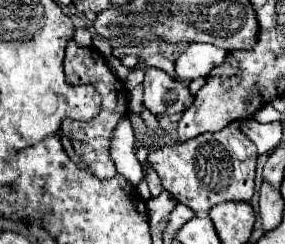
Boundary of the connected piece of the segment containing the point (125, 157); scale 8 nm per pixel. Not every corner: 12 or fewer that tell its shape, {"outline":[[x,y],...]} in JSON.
{"outline":[[123,117],[111,139],[111,159],[131,183],[143,181],[135,157],[135,135]]}

